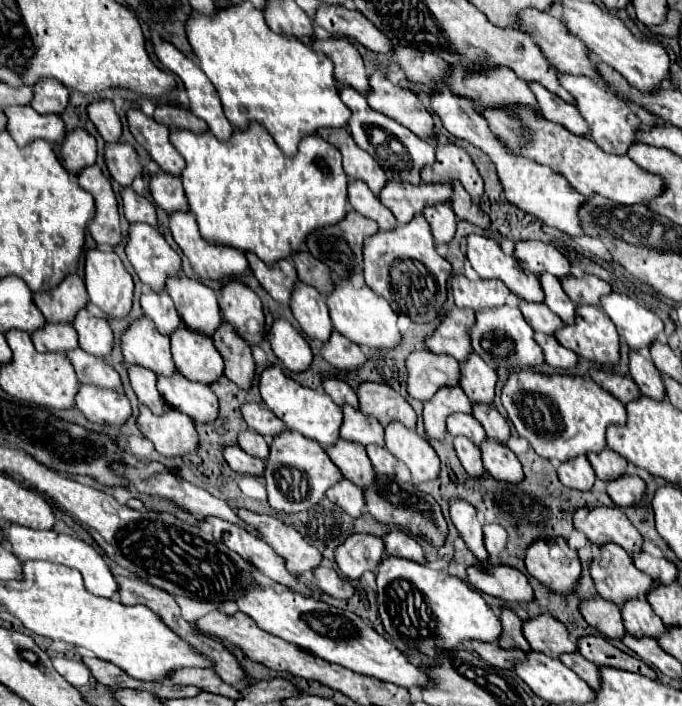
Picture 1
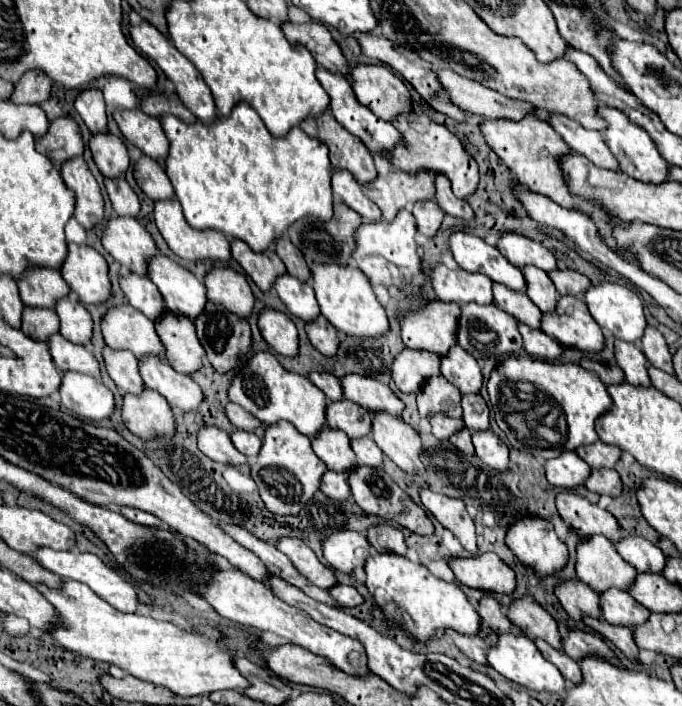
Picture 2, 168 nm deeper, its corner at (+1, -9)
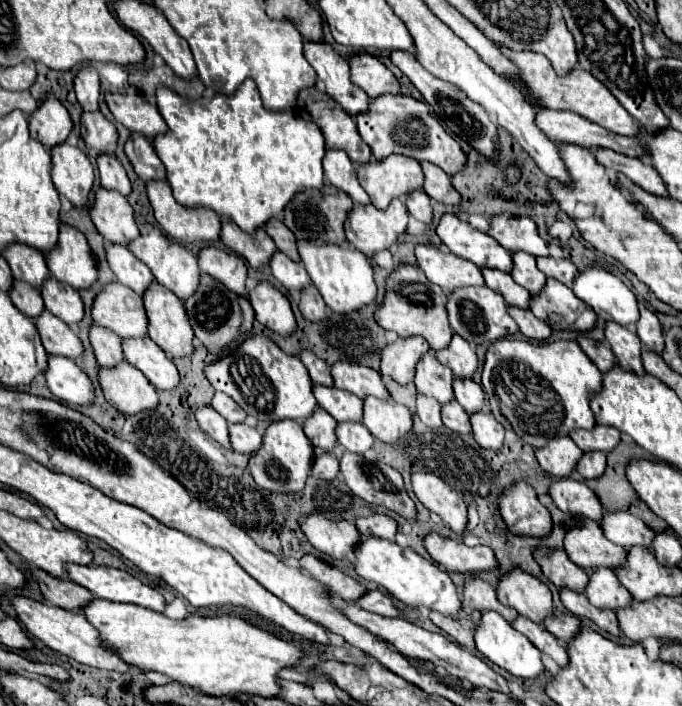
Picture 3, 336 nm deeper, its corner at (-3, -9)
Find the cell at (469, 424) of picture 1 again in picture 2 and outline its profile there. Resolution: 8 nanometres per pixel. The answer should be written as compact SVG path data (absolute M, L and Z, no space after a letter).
M428 414L428 422L432 426L432 434L438 440L448 440L452 434L456 434L458 430L462 430L462 420L454 420L448 418L444 414Z

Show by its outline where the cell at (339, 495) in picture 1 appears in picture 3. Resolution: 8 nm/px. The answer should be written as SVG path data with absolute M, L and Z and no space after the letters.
M316 452L314 456L314 466L312 466L312 476L318 480L336 480L336 476L340 474L340 464L338 458L334 454L322 454Z

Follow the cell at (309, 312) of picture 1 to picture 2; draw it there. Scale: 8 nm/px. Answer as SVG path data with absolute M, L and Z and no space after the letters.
M282 274L274 282L274 290L278 298L288 306L288 310L304 322L310 322L318 316L320 308L314 296L314 288L310 282L302 282L290 274Z

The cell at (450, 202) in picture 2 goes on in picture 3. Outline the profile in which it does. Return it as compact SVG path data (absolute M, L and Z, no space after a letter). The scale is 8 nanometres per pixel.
M422 162L424 174L426 174L426 182L424 182L424 192L434 198L436 202L442 204L460 204L462 196L456 192L456 188L452 186L452 180L446 172L442 172L438 166L430 164L430 162Z

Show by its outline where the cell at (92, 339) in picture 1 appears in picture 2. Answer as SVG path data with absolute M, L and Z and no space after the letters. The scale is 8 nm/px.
M74 296L60 298L54 306L60 318L60 334L74 344L88 344L92 336L92 318Z

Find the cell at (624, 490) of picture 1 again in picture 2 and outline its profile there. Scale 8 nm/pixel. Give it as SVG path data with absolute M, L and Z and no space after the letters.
M590 468L590 478L584 482L584 486L592 492L604 494L604 496L616 496L622 492L620 476L612 468Z

